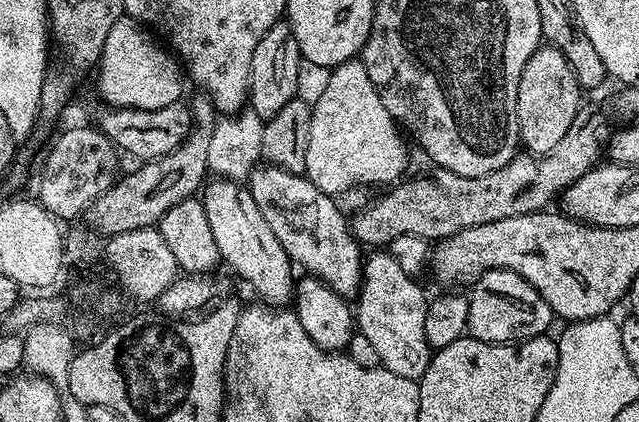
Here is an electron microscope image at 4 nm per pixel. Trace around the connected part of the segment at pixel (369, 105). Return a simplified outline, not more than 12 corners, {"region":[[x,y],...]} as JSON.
{"region":[[359,57],[311,106],[303,174],[341,197],[406,174],[402,132]]}

